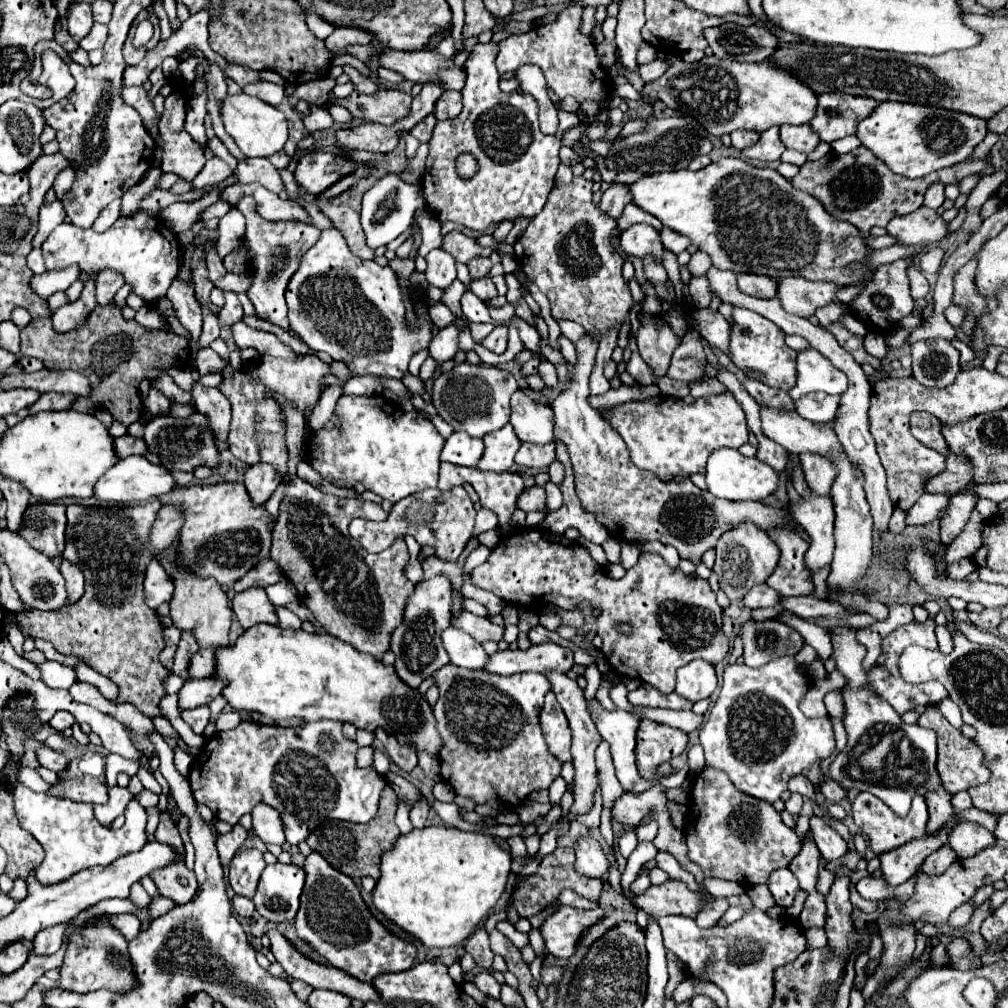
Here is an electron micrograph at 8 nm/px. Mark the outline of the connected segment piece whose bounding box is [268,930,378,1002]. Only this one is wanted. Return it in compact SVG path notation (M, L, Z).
M270 930L268 938L272 942L272 954L278 958L280 966L290 974L292 978L304 980L312 988L326 988L340 994L346 994L350 998L358 998L362 1002L376 1000L378 992L372 984L360 982L342 970L336 970L334 966L322 966L308 958L304 958L278 930Z

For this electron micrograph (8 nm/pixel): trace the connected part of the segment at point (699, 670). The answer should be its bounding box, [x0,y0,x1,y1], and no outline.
[676,660,716,702]

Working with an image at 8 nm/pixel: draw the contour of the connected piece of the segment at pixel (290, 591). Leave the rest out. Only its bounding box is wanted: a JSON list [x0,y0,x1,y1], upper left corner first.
[266,580,298,606]

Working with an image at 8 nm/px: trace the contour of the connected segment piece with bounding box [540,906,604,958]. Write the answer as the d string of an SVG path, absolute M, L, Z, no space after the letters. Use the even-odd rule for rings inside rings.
M562 906L556 914L548 916L540 928L544 944L556 958L572 958L586 930L602 918L602 908L578 910L572 906Z

